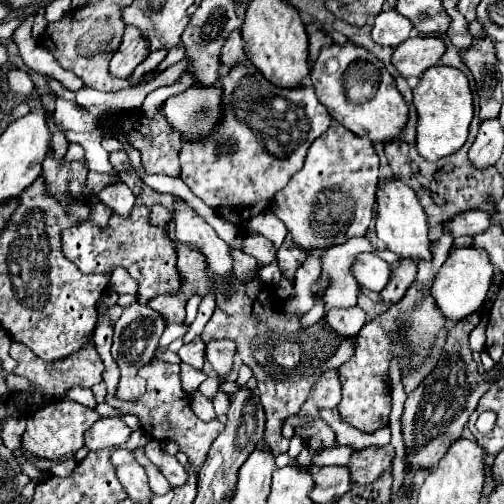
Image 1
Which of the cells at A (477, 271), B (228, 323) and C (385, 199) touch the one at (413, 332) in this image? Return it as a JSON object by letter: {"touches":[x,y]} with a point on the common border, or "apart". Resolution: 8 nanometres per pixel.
{"A":{"touches":[431,289]},"B":{"touches":[351,354]},"C":{"touches":[431,255]}}

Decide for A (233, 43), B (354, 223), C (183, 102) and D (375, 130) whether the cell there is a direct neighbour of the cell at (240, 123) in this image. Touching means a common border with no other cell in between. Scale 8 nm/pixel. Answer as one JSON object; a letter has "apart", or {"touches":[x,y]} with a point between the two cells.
{"A":{"touches":[240,64]},"B":{"touches":[302,165]},"C":{"touches":[219,124]},"D":{"touches":[317,95]}}

